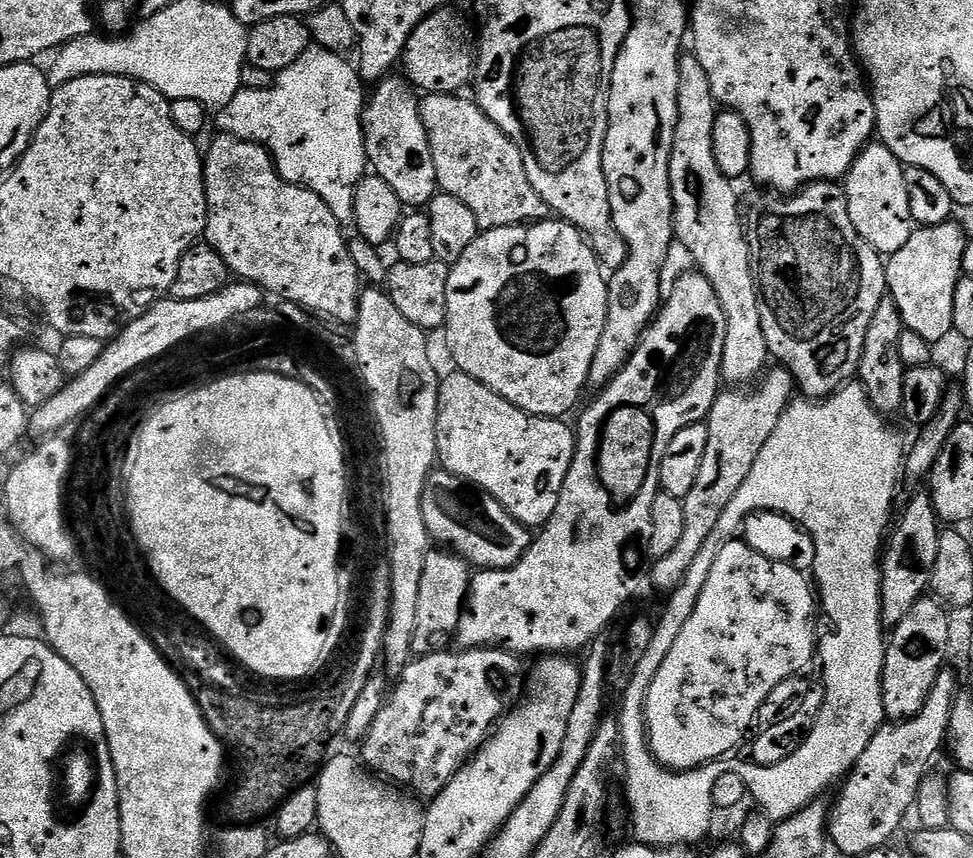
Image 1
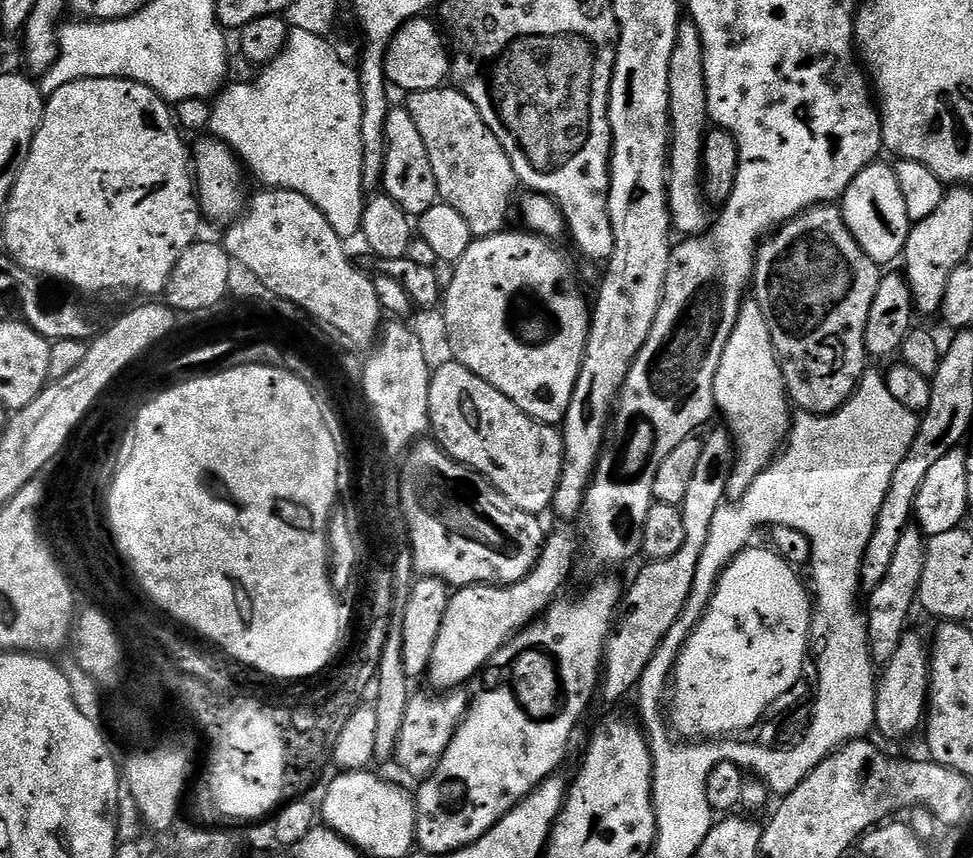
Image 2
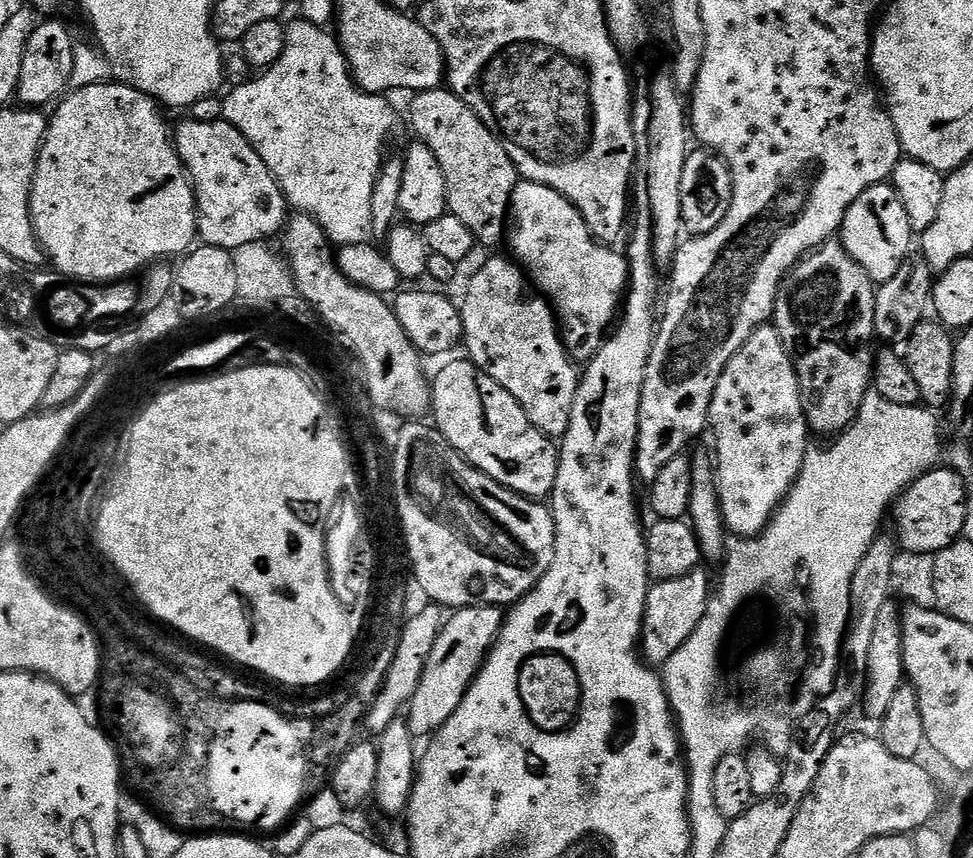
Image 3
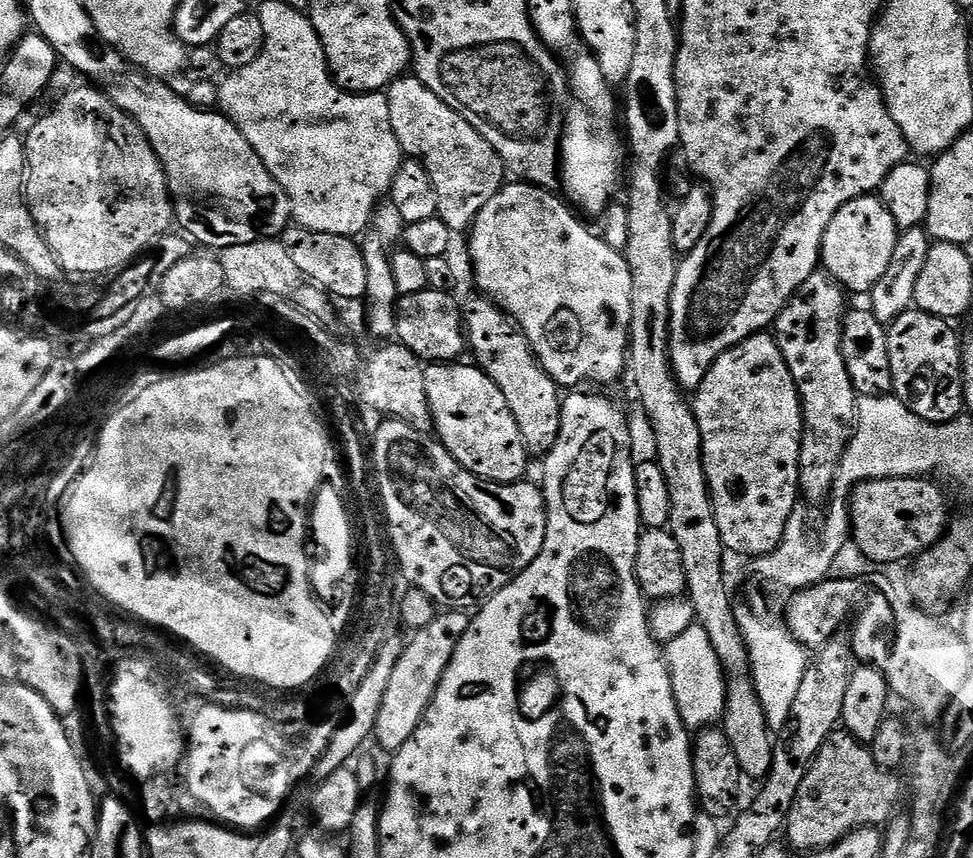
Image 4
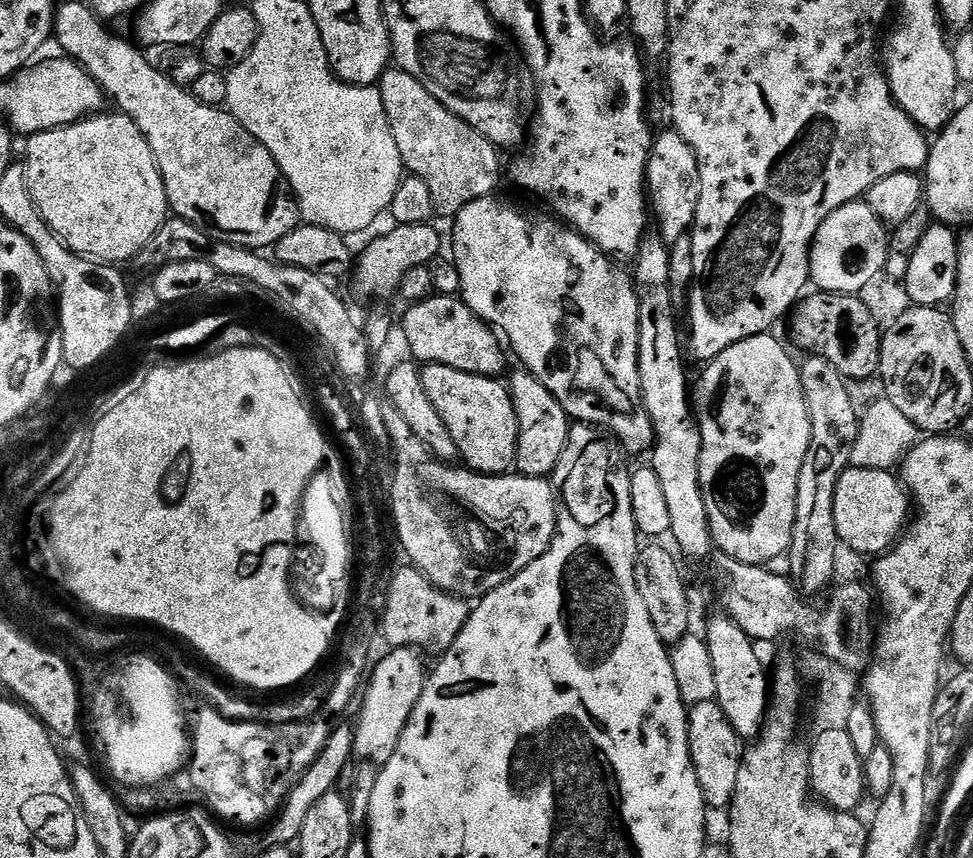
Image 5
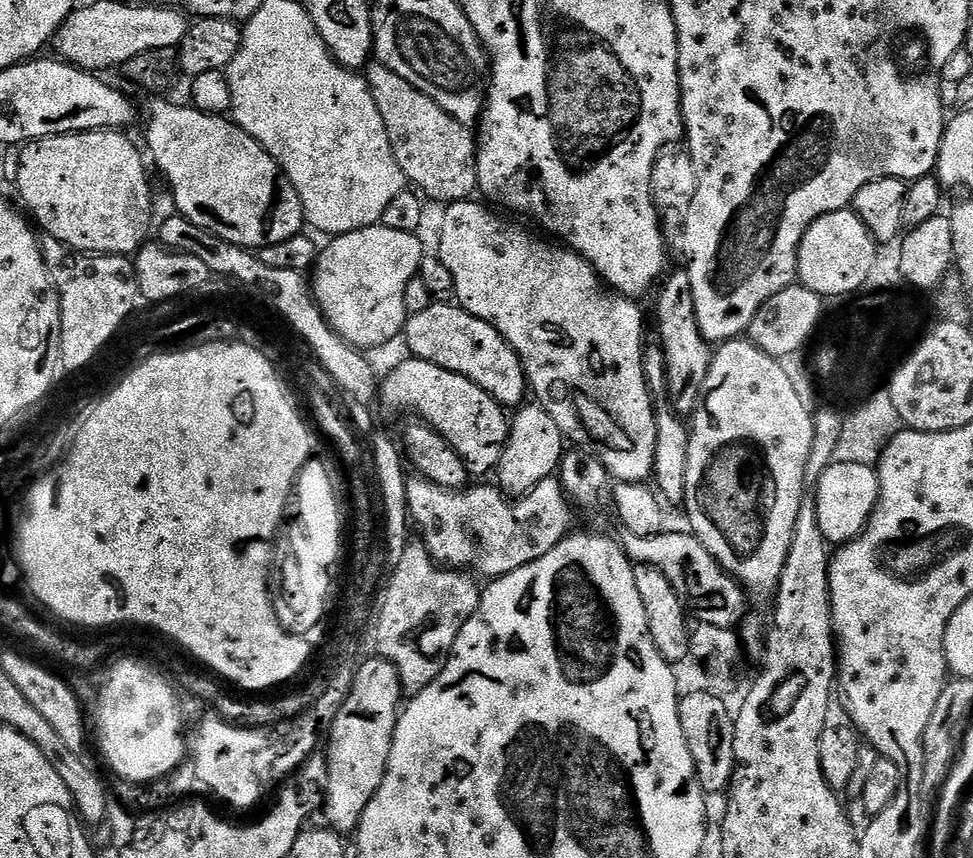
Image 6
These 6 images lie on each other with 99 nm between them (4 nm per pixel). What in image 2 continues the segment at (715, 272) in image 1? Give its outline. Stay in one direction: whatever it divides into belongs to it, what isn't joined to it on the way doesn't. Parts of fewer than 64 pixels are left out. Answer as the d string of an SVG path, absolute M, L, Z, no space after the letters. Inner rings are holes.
M691 18L681 19L678 30L678 42L674 42L674 54L670 56L670 106L668 107L668 123L670 125L670 143L668 145L668 210L672 214L672 226L677 233L685 237L701 235L708 231L709 205L702 191L702 150L704 137L710 131L708 119L708 103L706 102L706 62L704 61L704 47L698 26ZM754 298L745 299L740 305L738 322L734 322L726 350L722 350L722 362L718 362L718 374L714 374L714 402L716 412L724 415L723 427L732 438L734 463L727 499L735 502L772 465L788 439L794 419L788 387L784 385L784 375L770 338L770 326L766 326L766 314L762 314Z

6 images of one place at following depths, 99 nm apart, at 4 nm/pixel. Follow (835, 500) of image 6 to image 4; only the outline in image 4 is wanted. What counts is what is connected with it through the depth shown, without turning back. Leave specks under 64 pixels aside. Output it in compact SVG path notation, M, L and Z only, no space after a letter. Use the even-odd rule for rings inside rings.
M898 476L895 480L865 480L863 484L856 485L850 493L850 536L860 547L860 552L868 560L873 560L874 565L884 566L880 564L896 564L899 560L911 561L913 558L932 548L944 536L945 531L950 523L950 515L948 516L948 500L944 497L944 492L935 484L932 478L917 478L916 476Z

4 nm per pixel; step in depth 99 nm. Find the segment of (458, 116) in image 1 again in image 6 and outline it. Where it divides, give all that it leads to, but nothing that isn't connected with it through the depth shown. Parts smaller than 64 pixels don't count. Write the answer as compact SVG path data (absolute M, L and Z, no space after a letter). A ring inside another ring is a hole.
M369 63L366 79L370 94L378 106L378 114L382 114L382 122L386 122L386 134L390 138L394 158L404 172L405 181L409 185L417 184L412 186L419 189L429 201L441 200L441 205L444 206L456 200L469 199L478 188L478 140L473 129L446 114L446 110L442 110L438 102L422 94L422 90L410 86L406 78L398 78L398 74L394 74L394 70L390 70L384 64Z

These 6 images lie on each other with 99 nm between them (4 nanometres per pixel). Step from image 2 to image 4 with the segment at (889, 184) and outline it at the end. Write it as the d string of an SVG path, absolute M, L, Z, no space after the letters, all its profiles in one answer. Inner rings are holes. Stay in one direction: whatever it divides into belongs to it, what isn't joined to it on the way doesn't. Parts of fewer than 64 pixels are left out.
M879 195L854 198L840 207L830 226L826 226L820 243L823 269L839 284L843 284L849 293L871 293L882 274L886 274L890 258L894 258L897 235L895 218Z

